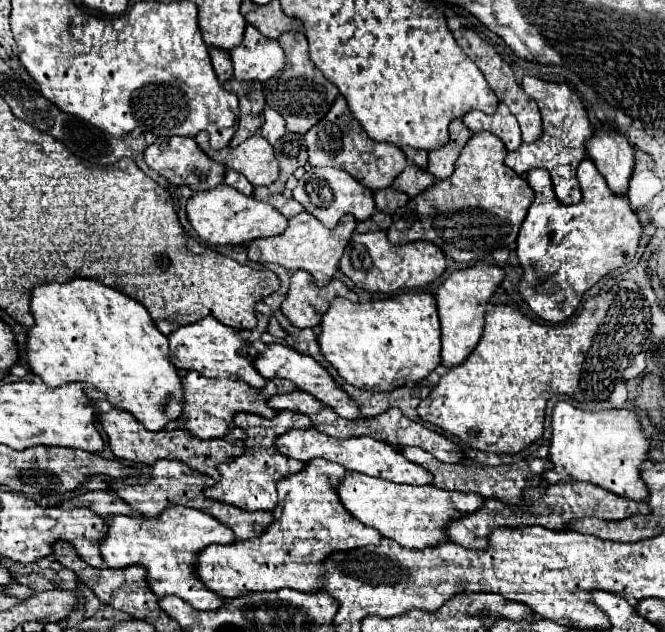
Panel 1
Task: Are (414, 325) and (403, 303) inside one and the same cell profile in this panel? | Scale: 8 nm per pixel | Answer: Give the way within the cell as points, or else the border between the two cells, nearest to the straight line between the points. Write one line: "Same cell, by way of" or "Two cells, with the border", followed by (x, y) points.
Same cell, by way of (412, 312)

